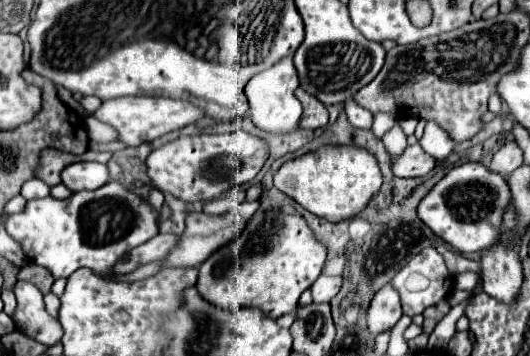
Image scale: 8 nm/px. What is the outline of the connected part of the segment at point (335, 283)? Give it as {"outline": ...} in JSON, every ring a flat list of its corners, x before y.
{"outline":[[319,275,319,279,311,285,313,291,313,301,315,303,323,303,323,301,331,301,339,289,343,285,343,277,341,275]]}

